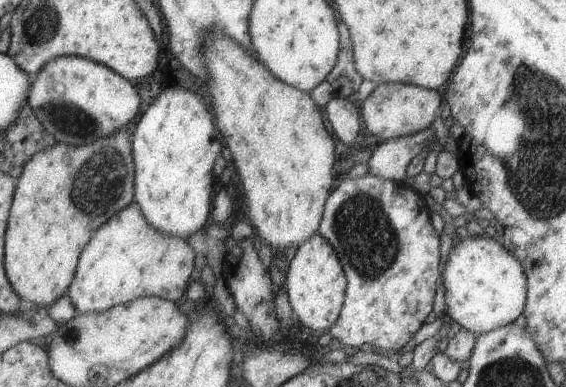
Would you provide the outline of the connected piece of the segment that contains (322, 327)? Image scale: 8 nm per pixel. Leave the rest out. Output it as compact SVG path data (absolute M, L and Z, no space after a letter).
M316 232L303 241L287 269L285 286L296 322L316 331L328 331L340 317L347 288L346 274L334 247Z

